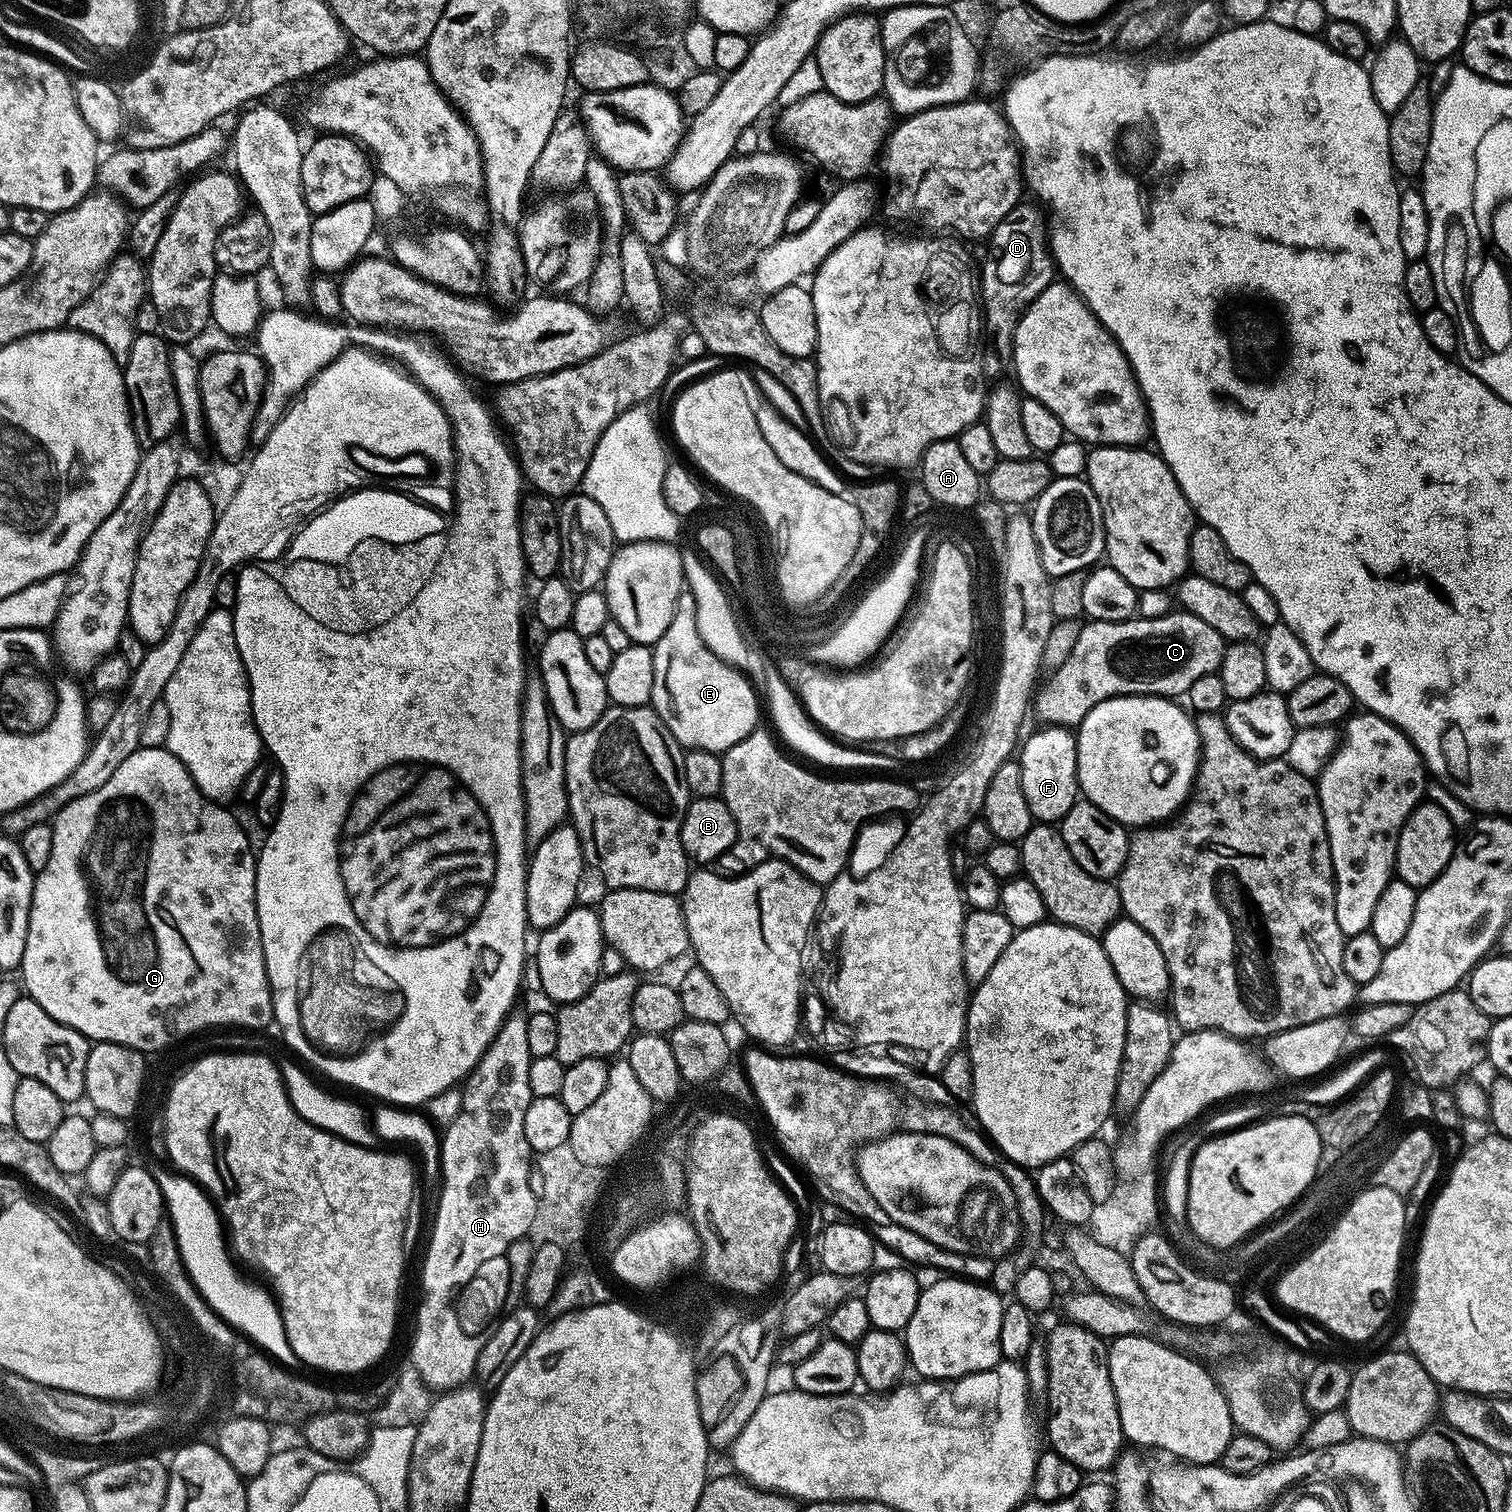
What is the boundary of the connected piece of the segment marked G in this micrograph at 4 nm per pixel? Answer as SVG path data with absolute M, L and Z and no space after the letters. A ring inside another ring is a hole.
M167 747L158 748L137 748L134 754L130 754L130 758L126 758L126 762L122 762L122 766L118 766L118 770L114 770L114 775L103 784L98 786L98 790L90 790L90 794L82 794L82 798L74 798L74 802L67 804L61 812L56 813L51 821L54 830L54 846L50 850L50 862L46 862L46 870L35 873L32 882L32 901L30 902L30 922L26 930L26 954L22 954L22 962L20 963L19 975L24 975L22 979L22 988L27 995L31 996L34 1002L38 1002L38 1006L42 1006L42 1010L46 1010L46 1014L50 1014L50 1018L54 1018L58 1022L62 1022L66 1026L70 1026L74 1030L78 1030L89 1041L103 1042L105 1044L121 1044L127 1048L133 1048L134 1051L141 1054L148 1054L148 1044L144 1041L147 1036L152 1036L152 1040L160 1040L160 1036L164 1036L164 1032L185 1032L187 1037L191 1037L196 1032L200 1032L203 1028L216 1028L219 1024L241 1024L241 1029L250 1030L248 1028L264 1028L268 1023L273 1023L274 1013L272 1010L272 989L270 987L270 978L266 974L266 966L264 965L264 951L262 950L262 938L260 937L260 927L258 926L258 910L256 909L256 857L254 844L248 841L248 836L244 833L242 825L236 821L236 816L232 812L227 812L223 803L215 800L209 800L198 790L198 786L194 782L194 778L190 778L190 774L186 770L186 766L182 766L182 762L178 762L178 758L174 758L174 754L168 751ZM146 1016L152 1016L152 1032L148 1032L146 1026Z

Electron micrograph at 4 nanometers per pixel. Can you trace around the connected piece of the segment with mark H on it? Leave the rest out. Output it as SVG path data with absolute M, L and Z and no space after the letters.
M519 1010L504 1017L504 1025L490 1042L475 1068L462 1084L461 1110L443 1129L440 1140L440 1171L444 1189L436 1204L436 1221L432 1224L432 1241L424 1256L423 1296L416 1314L416 1328L410 1346L409 1363L418 1370L425 1386L436 1394L467 1385L475 1375L475 1363L488 1344L493 1329L470 1335L464 1332L454 1304L454 1293L474 1278L492 1258L505 1255L514 1242L525 1239L534 1220L537 1197L530 1190L528 1175L534 1168L534 1153L526 1142L526 1110L532 1101L530 1090L530 1041L526 1038L527 1015Z

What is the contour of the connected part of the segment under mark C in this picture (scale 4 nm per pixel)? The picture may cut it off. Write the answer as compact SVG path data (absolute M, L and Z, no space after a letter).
M1173 610L1153 620L1133 618L1085 623L1066 662L1054 669L1048 681L1045 679L1039 685L1034 696L1034 716L1044 720L1040 722L1045 725L1072 730L1083 722L1094 706L1098 706L1098 702L1106 702L1115 696L1183 697L1190 690L1194 678L1202 678L1202 674L1207 672L1219 673L1225 647L1225 640L1214 626L1206 626L1202 618L1183 610Z

